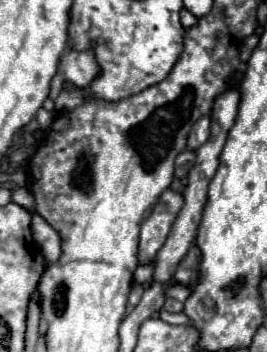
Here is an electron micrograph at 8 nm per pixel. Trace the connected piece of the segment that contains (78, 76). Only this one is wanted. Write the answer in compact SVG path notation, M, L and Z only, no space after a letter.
M87 48L87 50L69 50L67 54L63 54L63 62L59 64L59 72L51 82L51 100L57 100L59 92L61 92L61 84L63 80L73 82L77 88L87 88L97 76L99 76L99 64L95 60L95 50Z

